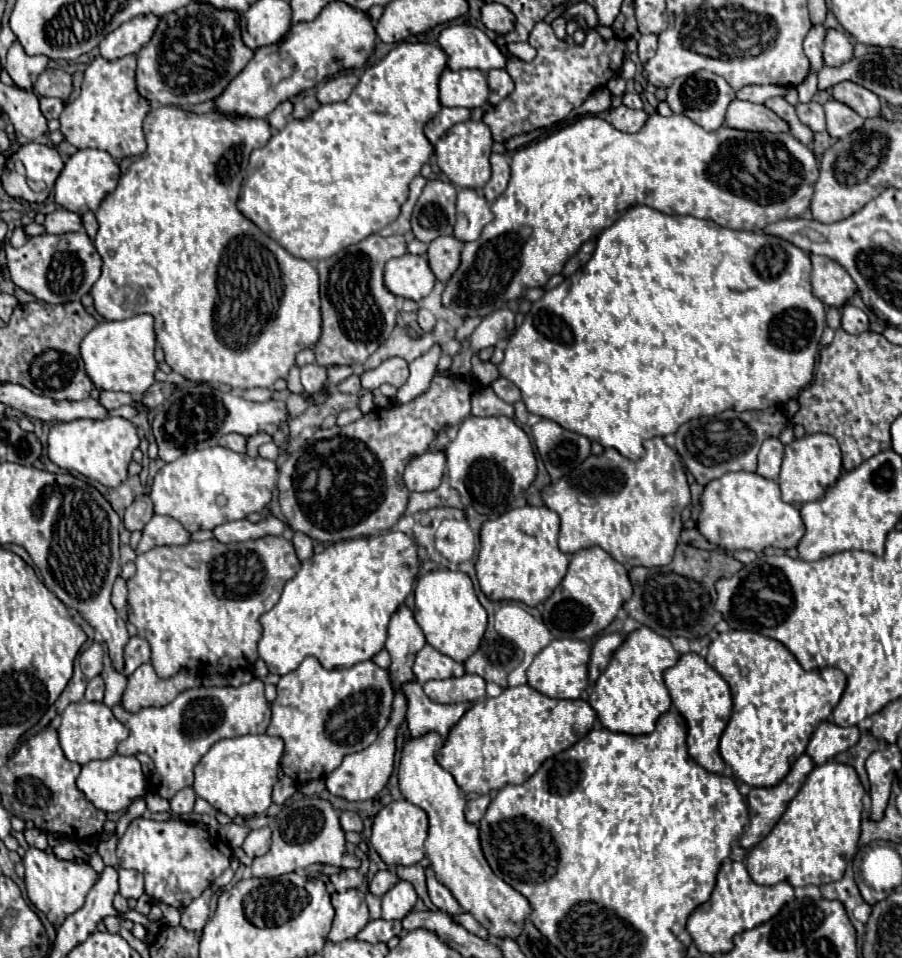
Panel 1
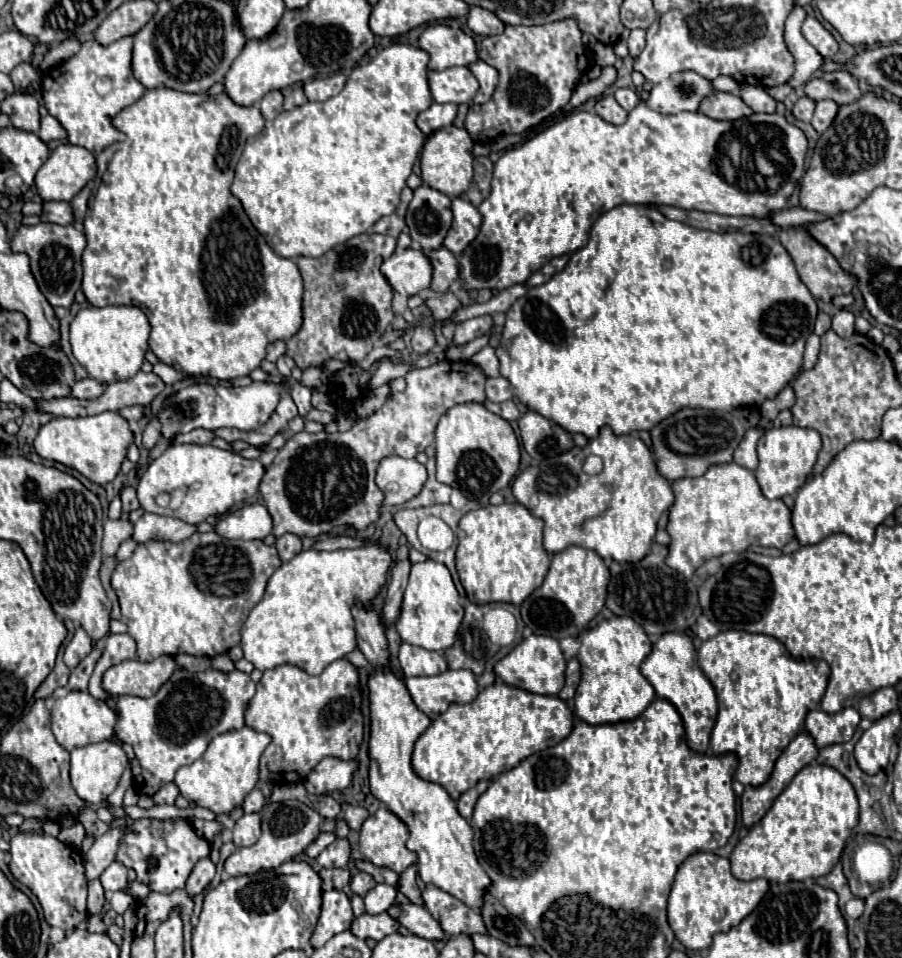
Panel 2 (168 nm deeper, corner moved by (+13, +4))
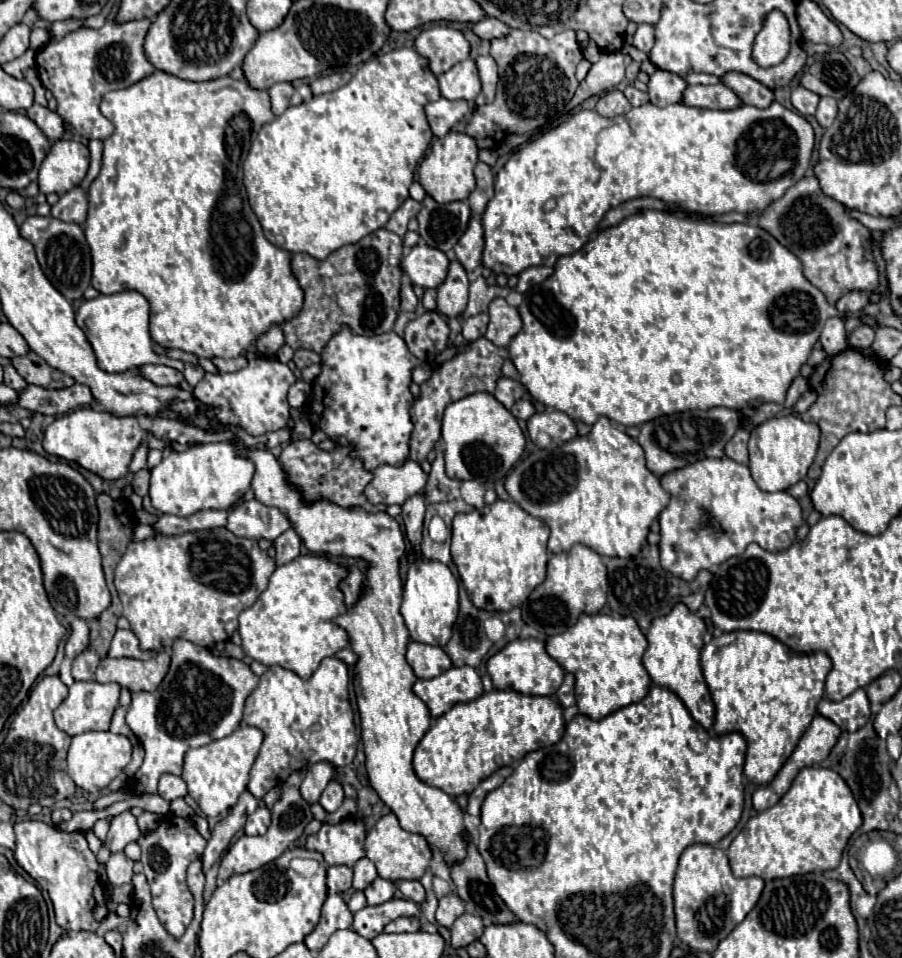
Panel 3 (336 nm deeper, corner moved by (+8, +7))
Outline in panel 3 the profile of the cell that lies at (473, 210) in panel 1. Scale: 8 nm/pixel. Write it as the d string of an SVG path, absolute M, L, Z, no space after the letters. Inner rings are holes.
M471 218L467 224L467 230L463 232L463 238L455 244L455 256L463 264L465 270L473 270L481 264L481 252L483 252L483 226L477 218Z

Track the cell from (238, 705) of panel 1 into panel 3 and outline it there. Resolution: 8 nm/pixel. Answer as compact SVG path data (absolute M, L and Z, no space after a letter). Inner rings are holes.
M175 640L171 648L171 668L159 688L155 692L131 694L127 726L145 750L145 760L131 784L133 790L137 794L157 792L157 782L163 774L181 774L189 748L199 748L231 734L241 724L245 698L257 684L259 676L255 676L245 662L213 656L207 648L187 640Z

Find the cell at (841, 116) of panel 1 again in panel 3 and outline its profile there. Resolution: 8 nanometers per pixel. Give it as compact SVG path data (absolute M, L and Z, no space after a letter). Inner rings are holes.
M821 98L815 118L823 128L829 128L833 124L833 120L837 118L837 100L835 98Z

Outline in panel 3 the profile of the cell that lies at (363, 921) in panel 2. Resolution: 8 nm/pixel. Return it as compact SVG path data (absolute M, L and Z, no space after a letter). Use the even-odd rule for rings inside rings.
M397 918L397 920L389 922L383 932L387 932L387 934L393 934L393 932L417 932L419 926L421 926L419 918Z

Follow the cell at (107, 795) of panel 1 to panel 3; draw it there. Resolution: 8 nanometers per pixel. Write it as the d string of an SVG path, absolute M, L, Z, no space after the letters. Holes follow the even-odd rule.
M85 732L75 736L71 742L67 756L67 766L69 766L67 772L79 788L91 794L99 794L119 776L119 772L129 762L131 762L131 742L125 736L113 732Z

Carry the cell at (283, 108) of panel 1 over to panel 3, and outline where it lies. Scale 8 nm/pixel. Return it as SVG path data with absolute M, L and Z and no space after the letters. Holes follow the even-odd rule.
M281 82L281 84L273 84L269 90L269 96L271 96L271 108L273 108L273 114L279 116L283 114L283 110L287 110L289 106L289 100L293 96L293 86L287 84L287 82Z

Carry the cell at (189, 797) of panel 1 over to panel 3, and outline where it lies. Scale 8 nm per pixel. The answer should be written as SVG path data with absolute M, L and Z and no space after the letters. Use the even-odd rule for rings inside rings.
M165 774L159 780L159 796L165 800L175 800L181 796L187 796L187 784L183 782L181 776L173 776L173 774Z

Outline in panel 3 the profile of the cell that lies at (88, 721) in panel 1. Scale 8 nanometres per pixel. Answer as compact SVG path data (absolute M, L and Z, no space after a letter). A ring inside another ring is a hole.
M75 682L69 688L67 698L55 710L57 728L67 732L69 736L77 736L77 734L83 734L83 732L105 732L105 730L109 730L111 716L113 716L117 704L119 704L119 690L121 688L115 682L111 682L111 684Z

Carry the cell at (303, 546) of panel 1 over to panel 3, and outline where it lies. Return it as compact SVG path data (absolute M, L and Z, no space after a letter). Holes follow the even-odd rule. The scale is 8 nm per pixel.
M291 528L287 532L283 532L277 540L275 540L275 548L277 548L277 566L283 566L291 560L295 560L301 554L301 538L299 534Z

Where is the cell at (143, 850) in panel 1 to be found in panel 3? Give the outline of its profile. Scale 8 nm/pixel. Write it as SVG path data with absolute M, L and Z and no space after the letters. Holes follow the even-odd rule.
M167 814L159 820L157 830L143 834L137 844L141 846L141 864L145 868L147 882L153 894L153 908L171 934L171 938L181 938L191 924L193 918L193 894L187 890L187 868L191 862L199 860L207 840L197 832L195 824L189 818L179 818L175 814Z

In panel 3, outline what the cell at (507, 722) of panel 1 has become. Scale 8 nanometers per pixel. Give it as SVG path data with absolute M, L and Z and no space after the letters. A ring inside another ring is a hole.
M491 690L471 702L455 704L439 716L415 748L415 774L449 796L471 794L475 786L525 754L553 746L563 738L563 708L549 696L527 696L515 690Z

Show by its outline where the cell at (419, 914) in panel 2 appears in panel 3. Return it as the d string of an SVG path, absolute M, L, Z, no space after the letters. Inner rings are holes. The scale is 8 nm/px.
M389 900L385 904L379 906L365 906L363 910L355 912L355 920L353 920L353 930L357 934L361 934L367 940L373 940L375 936L381 934L381 930L395 918L401 916L421 916L421 908L411 902L411 900Z

